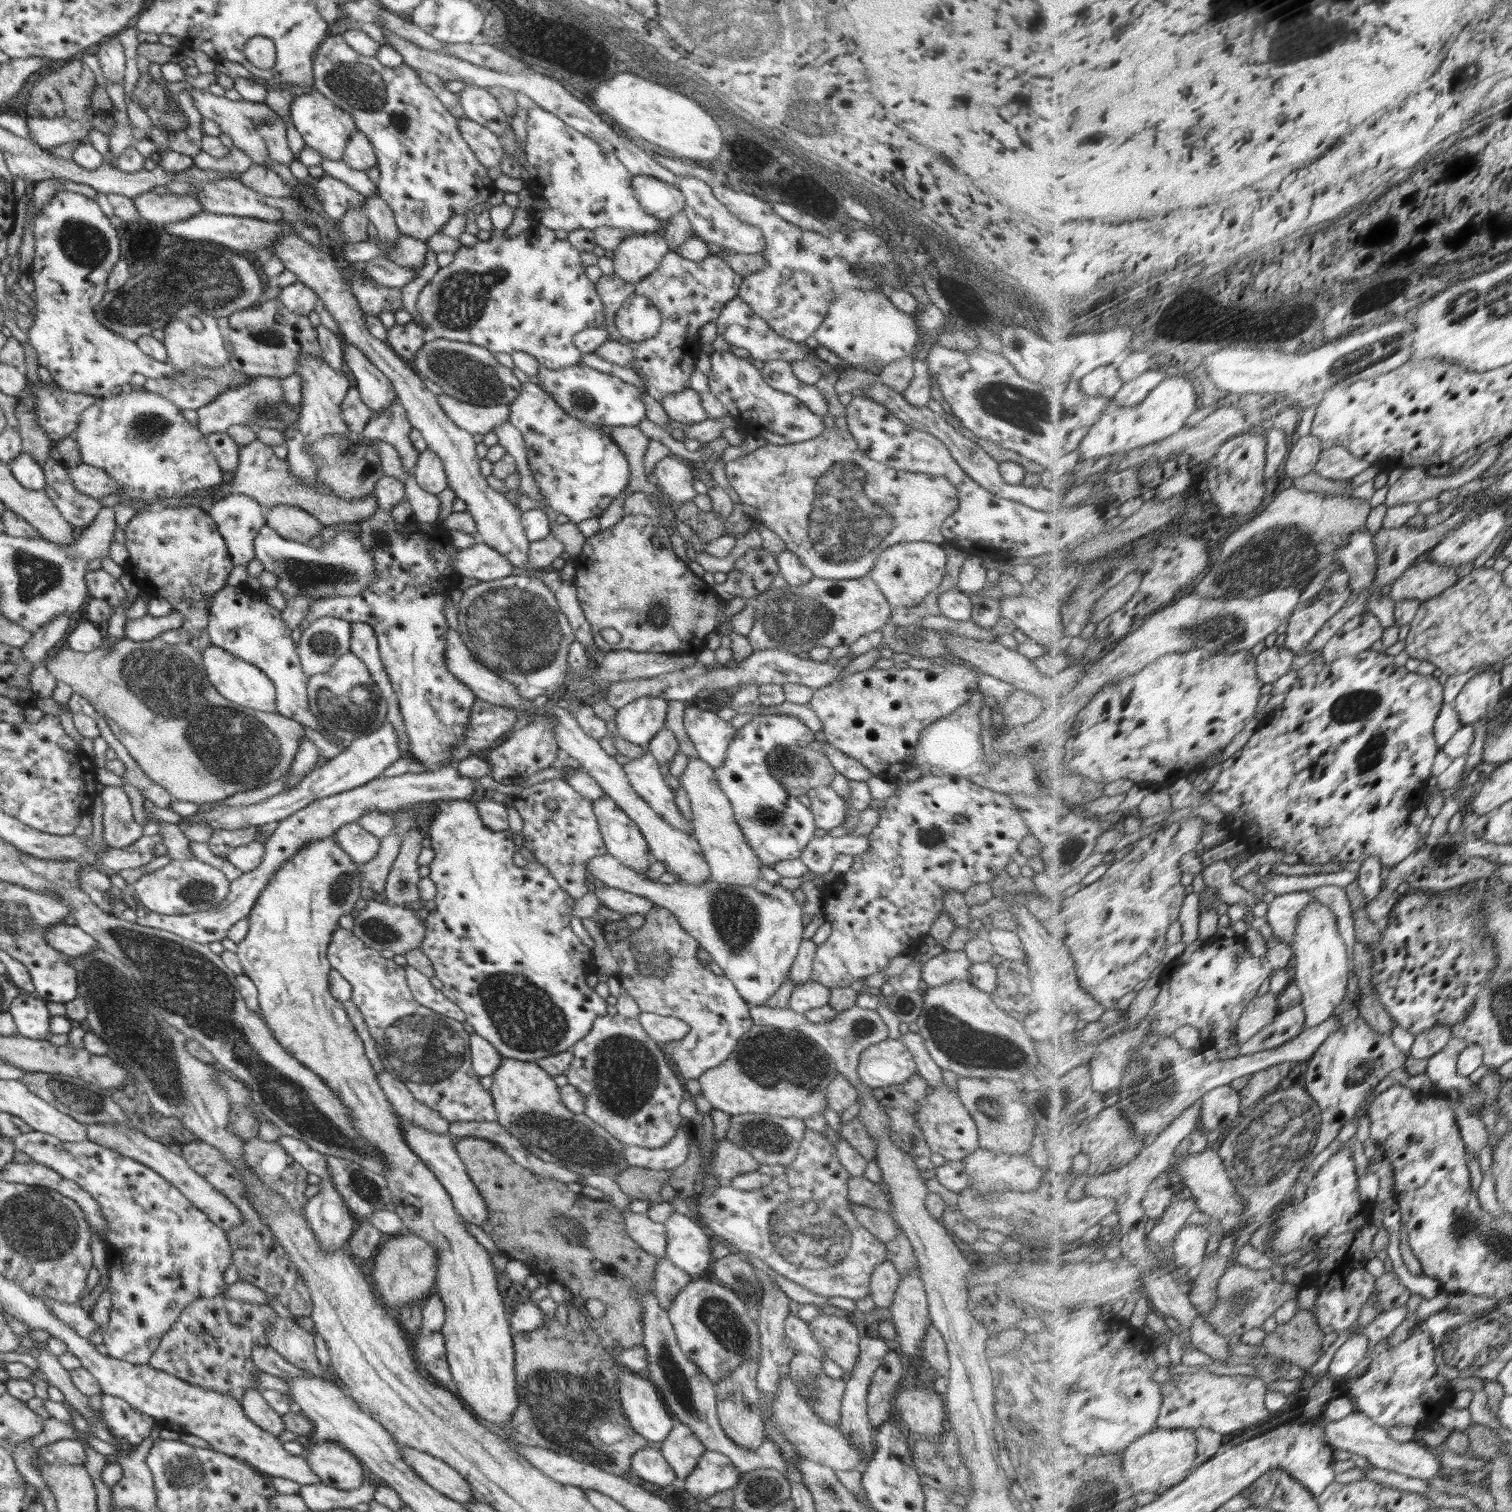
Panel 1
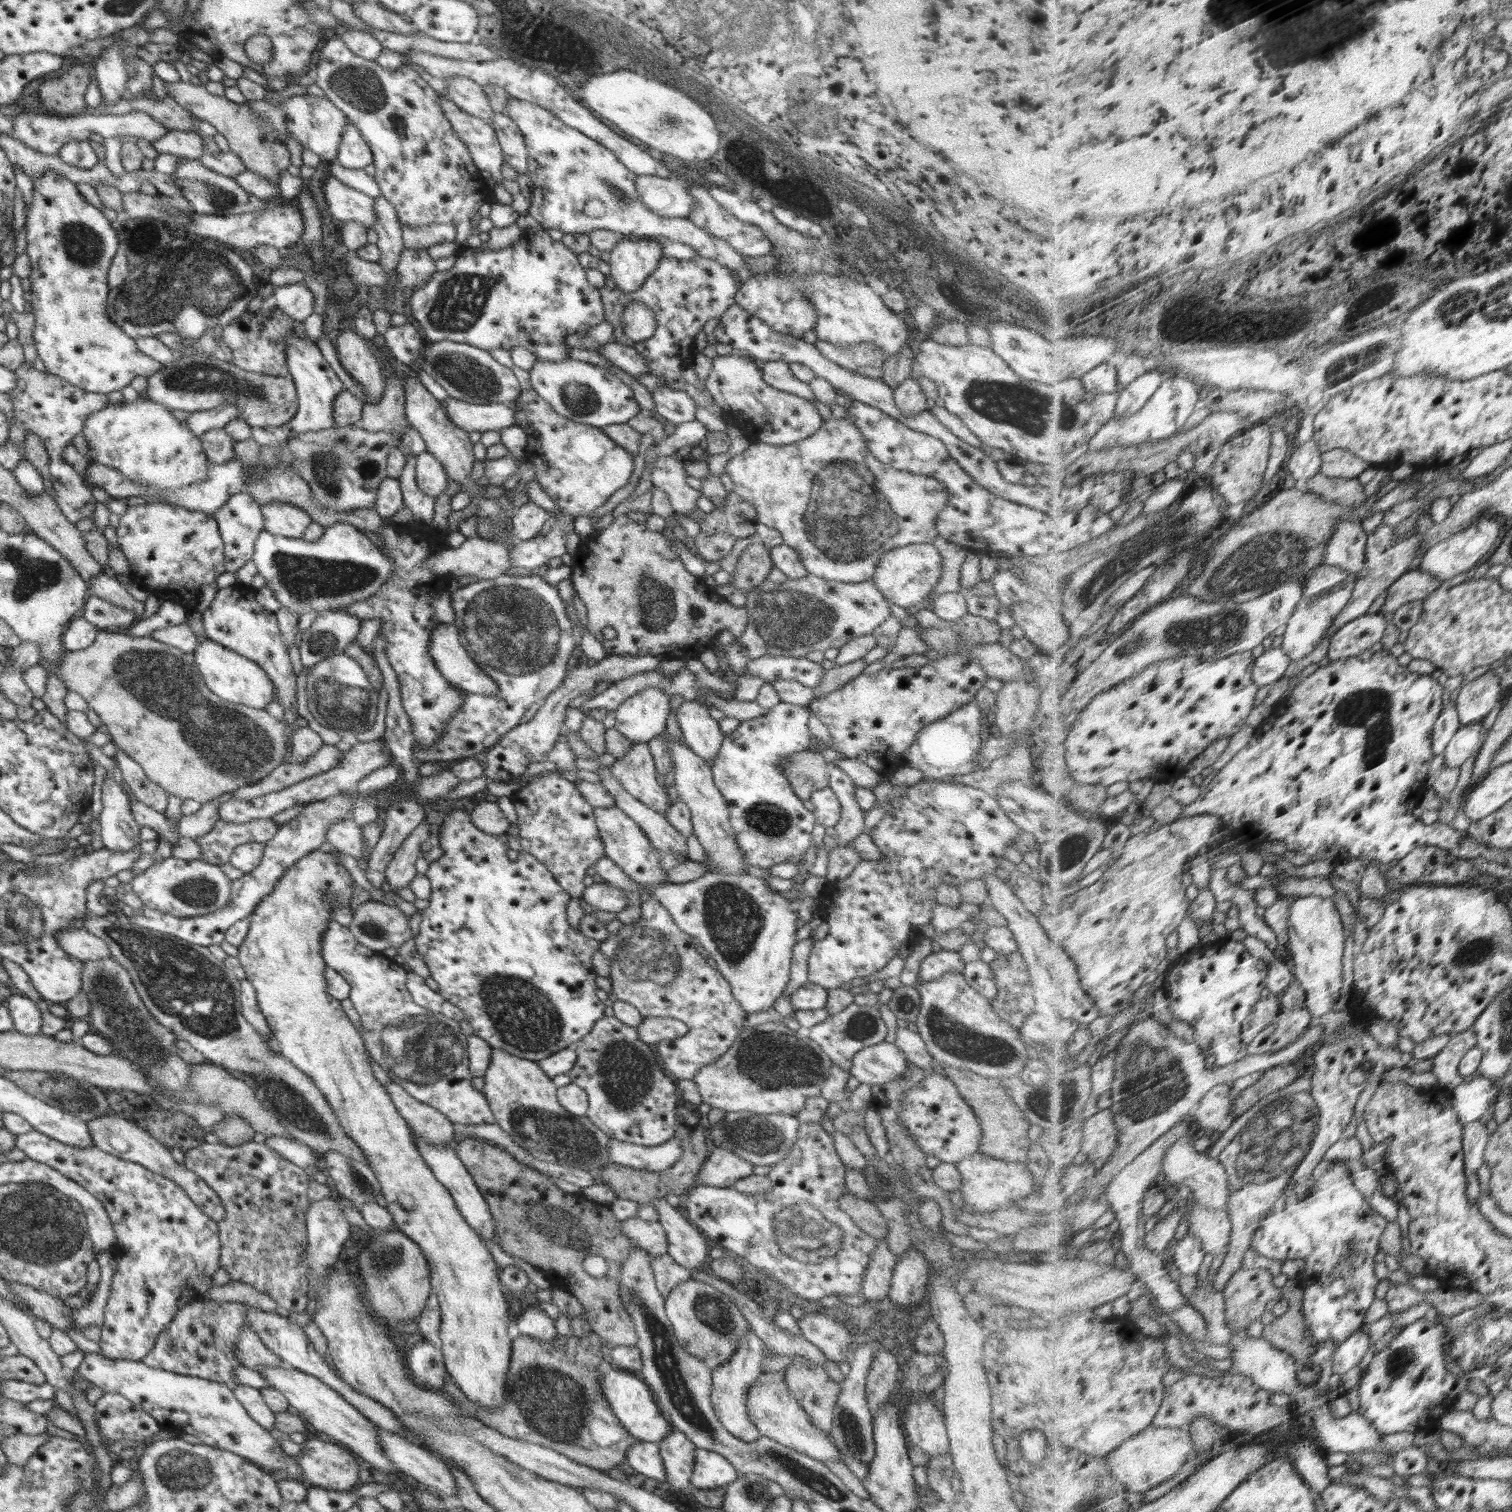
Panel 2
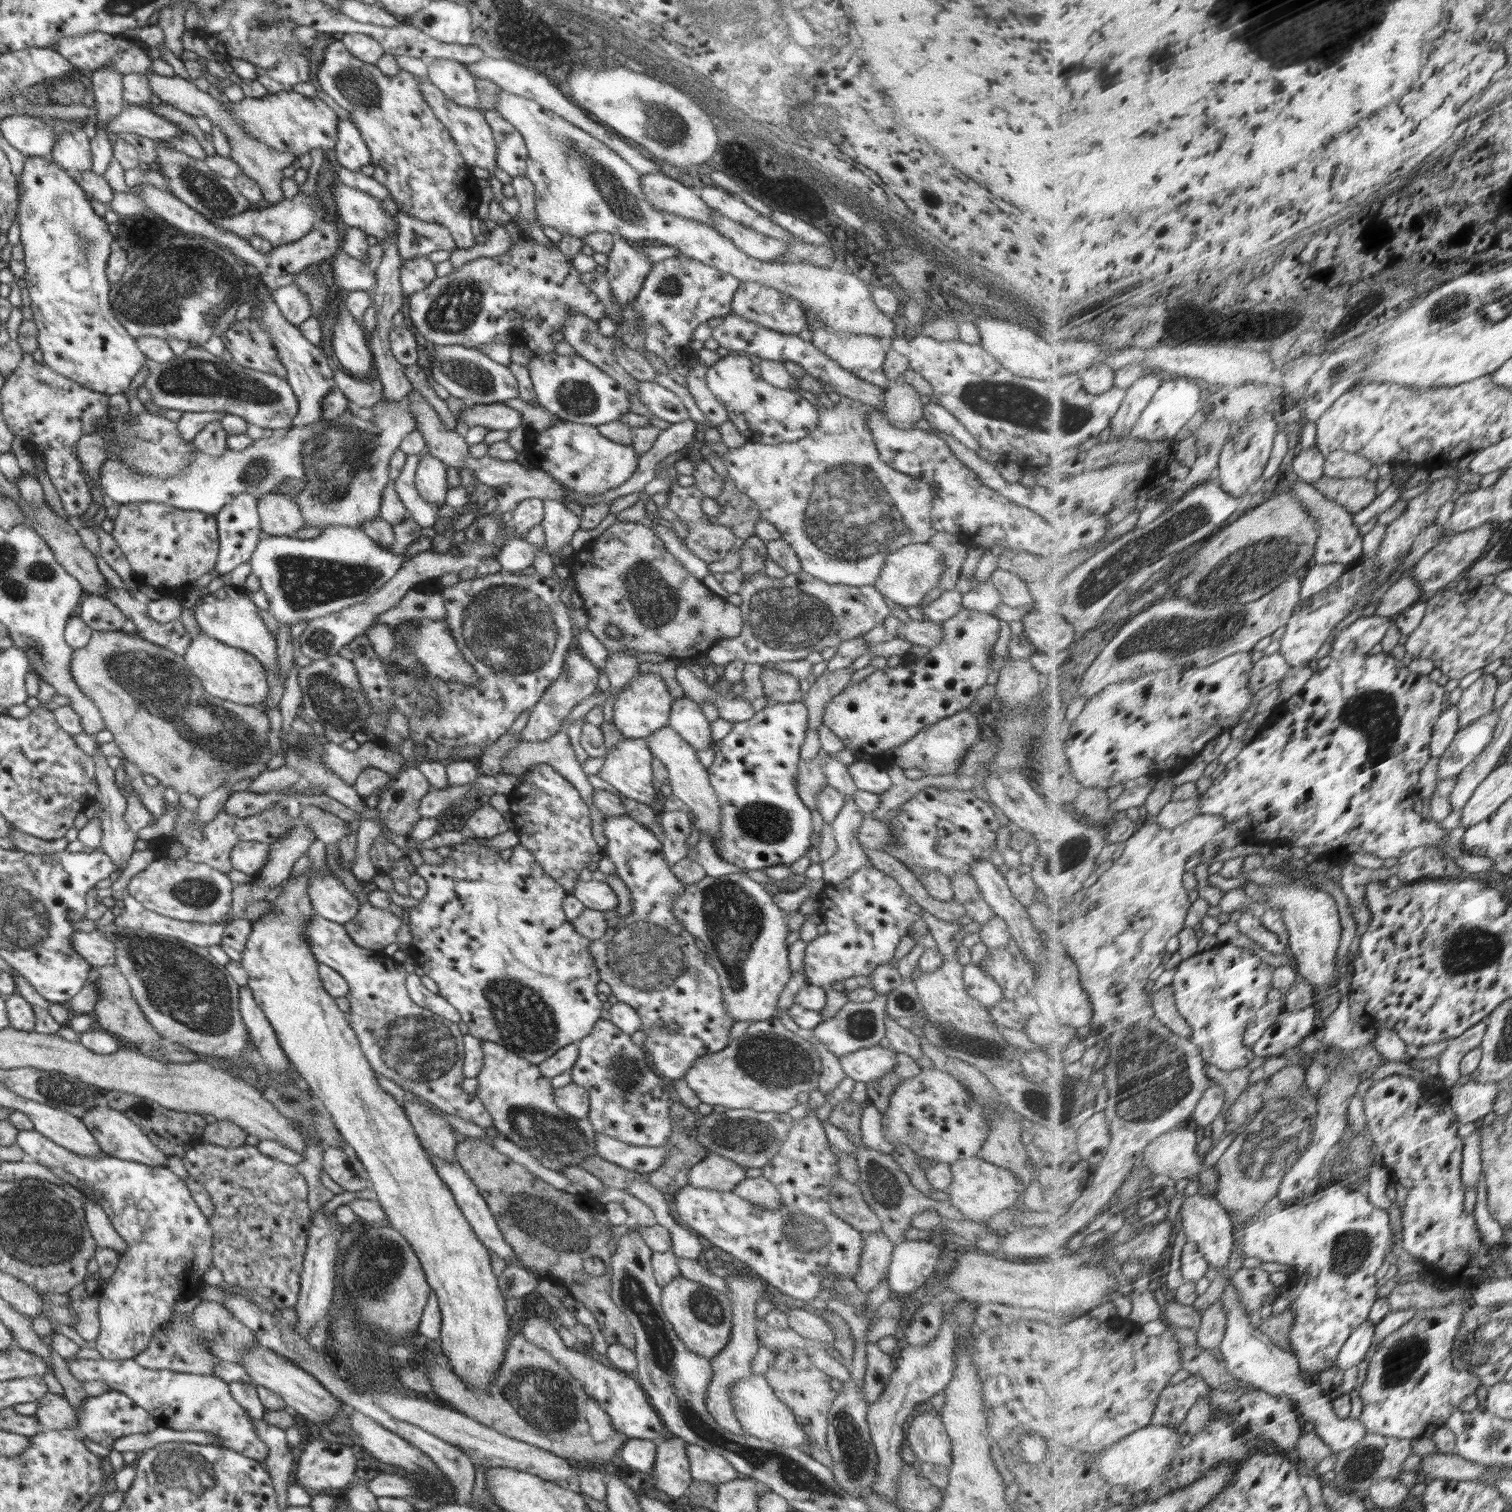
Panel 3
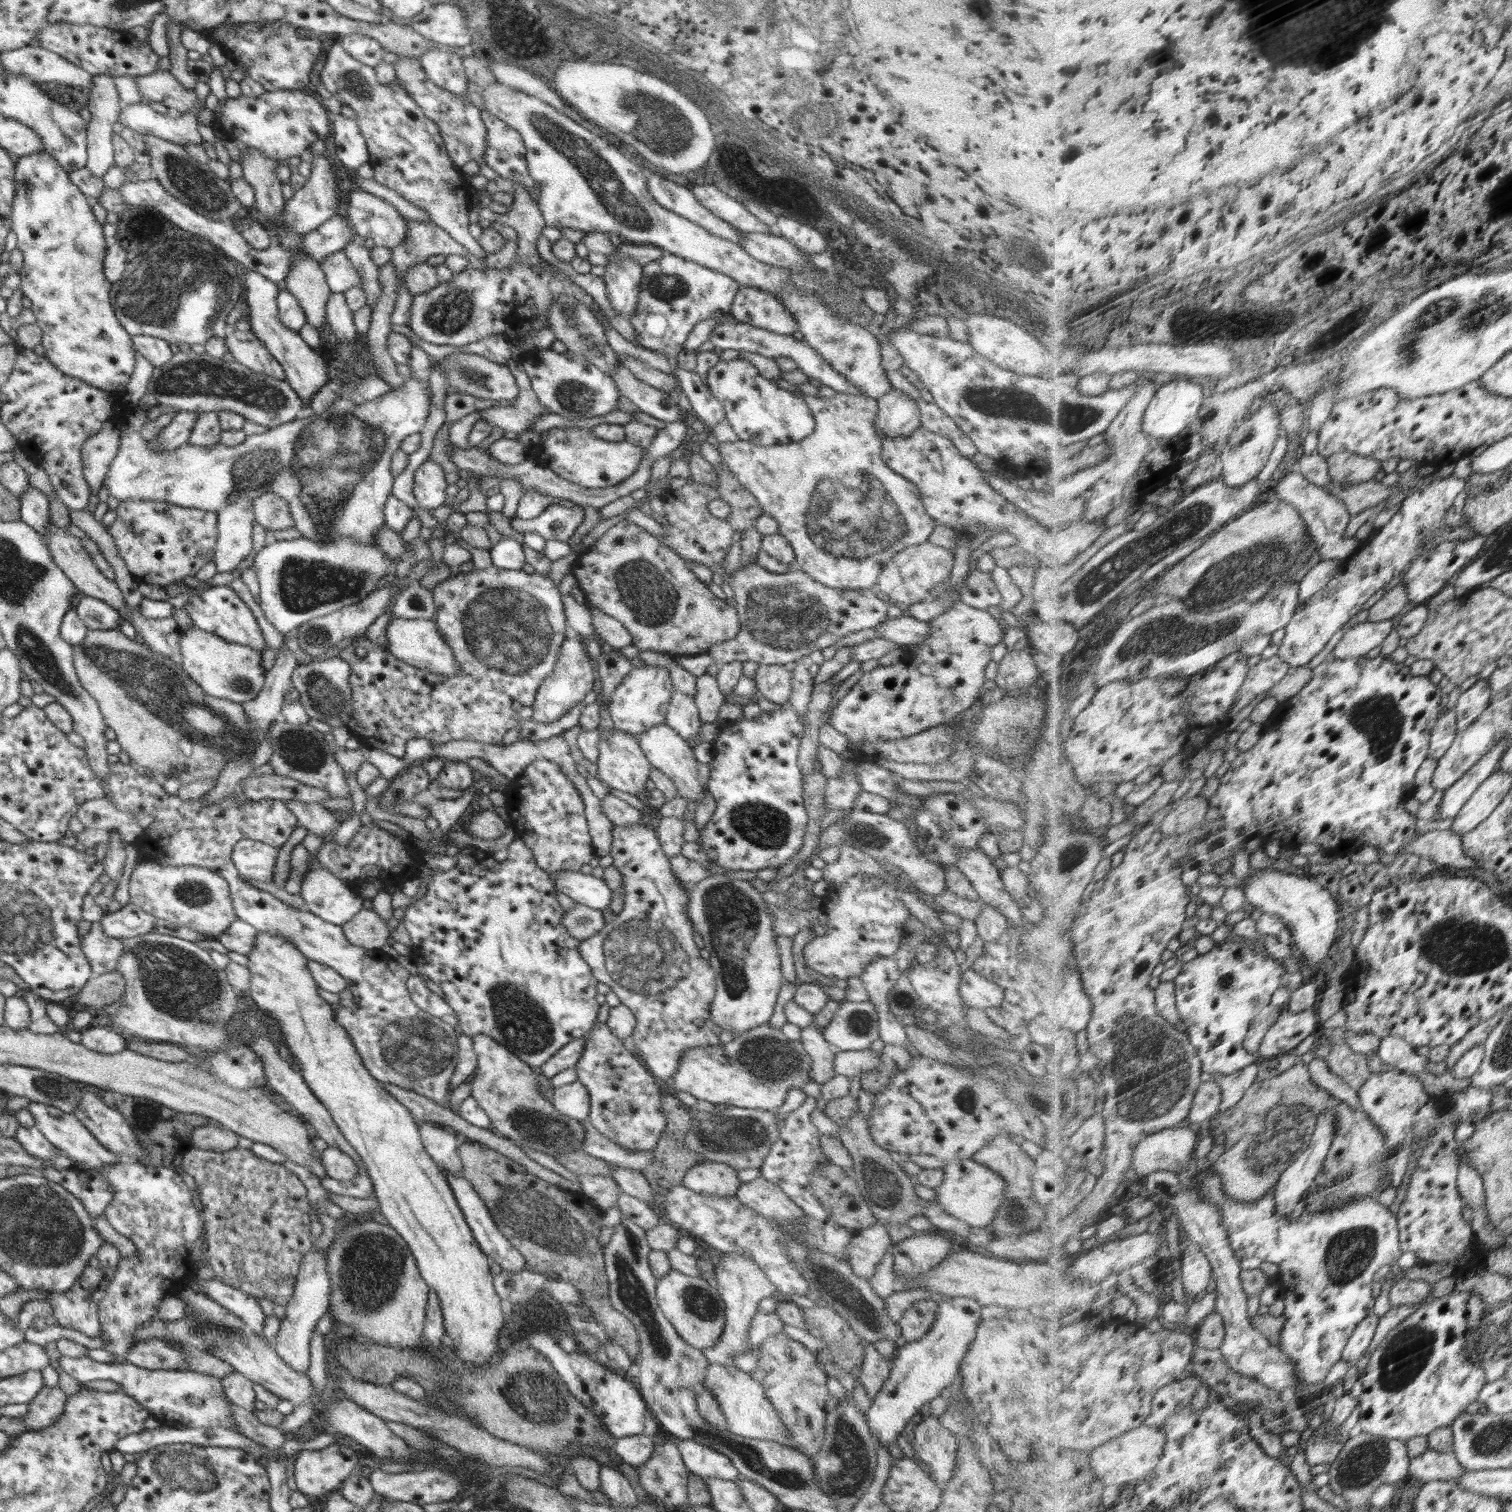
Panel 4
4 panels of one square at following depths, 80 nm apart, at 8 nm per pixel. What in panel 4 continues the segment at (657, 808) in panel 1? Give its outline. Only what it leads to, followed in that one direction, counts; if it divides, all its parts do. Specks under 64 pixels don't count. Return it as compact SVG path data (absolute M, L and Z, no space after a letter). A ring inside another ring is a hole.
M599 730L600 756L597 758L597 778L605 785L633 794L643 800L646 795L646 782L652 769L650 761L644 756L635 735L625 733L622 730Z

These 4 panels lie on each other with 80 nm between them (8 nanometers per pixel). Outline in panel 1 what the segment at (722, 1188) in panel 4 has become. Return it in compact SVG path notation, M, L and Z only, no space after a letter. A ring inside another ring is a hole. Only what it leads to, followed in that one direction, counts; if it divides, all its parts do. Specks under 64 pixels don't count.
M722 1139L716 1142L715 1157L712 1158L712 1174L717 1176L719 1184L728 1186L736 1175L755 1172L758 1166L758 1162L754 1160L754 1157L747 1150L744 1150L744 1147L738 1146L728 1139Z

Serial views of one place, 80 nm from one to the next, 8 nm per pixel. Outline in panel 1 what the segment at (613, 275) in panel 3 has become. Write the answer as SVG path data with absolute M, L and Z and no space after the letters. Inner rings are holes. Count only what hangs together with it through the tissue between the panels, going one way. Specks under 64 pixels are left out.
M629 234L614 250L614 274L633 286L652 274L668 251L662 234Z

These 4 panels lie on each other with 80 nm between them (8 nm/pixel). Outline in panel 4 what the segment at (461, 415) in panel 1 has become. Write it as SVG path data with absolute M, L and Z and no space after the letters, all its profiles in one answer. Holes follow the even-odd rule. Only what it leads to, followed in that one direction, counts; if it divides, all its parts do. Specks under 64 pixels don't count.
M512 358L505 364L515 376L519 388L518 398L512 406L488 408L480 411L482 421L488 422L492 427L501 428L503 431L523 434L530 430L531 425L542 414L549 411L537 400L536 393L531 387L529 376L525 373L522 361L514 361Z

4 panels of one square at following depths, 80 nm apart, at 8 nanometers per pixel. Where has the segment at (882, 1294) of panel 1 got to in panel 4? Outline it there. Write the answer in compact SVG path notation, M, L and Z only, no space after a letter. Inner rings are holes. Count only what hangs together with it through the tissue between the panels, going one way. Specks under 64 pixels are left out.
M876 1223L862 1229L855 1229L849 1244L849 1263L860 1278L871 1279L876 1266L894 1244L885 1225Z

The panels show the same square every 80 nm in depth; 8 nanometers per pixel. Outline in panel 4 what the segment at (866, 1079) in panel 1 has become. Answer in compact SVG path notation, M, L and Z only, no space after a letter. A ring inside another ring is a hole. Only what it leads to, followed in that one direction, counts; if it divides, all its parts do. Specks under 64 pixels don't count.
M864 1049L859 1051L835 1051L834 1070L835 1074L848 1076L863 1076L865 1072L874 1070L879 1065L879 1051Z

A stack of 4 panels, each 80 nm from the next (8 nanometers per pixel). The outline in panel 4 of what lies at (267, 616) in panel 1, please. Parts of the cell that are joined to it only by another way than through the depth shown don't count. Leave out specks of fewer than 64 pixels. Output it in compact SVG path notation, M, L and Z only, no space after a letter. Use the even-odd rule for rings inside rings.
M227 585L212 586L210 589L202 591L201 594L194 594L186 603L184 610L192 618L193 626L204 630L204 632L215 634L226 642L251 646L260 653L267 647L254 614L246 603L234 593L234 590Z

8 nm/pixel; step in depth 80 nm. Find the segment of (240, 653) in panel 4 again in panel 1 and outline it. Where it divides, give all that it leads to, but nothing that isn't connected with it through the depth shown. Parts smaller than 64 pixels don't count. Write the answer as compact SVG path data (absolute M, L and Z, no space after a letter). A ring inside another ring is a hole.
M214 646L201 651L201 657L206 667L208 682L214 686L224 698L234 704L248 707L258 711L276 713L276 693L274 684L259 668L248 664L245 660L226 652L226 650Z

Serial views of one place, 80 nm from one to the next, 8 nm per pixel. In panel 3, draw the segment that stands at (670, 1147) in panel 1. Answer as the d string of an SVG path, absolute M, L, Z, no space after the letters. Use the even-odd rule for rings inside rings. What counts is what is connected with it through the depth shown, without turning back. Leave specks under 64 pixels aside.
M597 1133L596 1152L600 1158L632 1172L652 1173L666 1161L666 1147L632 1146L611 1136Z

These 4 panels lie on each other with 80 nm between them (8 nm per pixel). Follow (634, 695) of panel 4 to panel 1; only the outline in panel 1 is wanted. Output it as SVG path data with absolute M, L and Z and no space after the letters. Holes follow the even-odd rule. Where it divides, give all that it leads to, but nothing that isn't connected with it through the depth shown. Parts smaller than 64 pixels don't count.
M657 696L637 698L632 704L617 710L613 719L617 734L641 747L648 746L652 737L664 727L668 701Z

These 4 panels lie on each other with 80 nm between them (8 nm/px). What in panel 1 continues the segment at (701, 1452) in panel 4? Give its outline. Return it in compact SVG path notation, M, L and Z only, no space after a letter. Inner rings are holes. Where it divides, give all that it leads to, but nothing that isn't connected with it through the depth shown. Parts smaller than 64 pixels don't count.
M705 1450L691 1474L685 1478L683 1490L704 1501L706 1497L733 1489L739 1477L739 1470L725 1454Z

